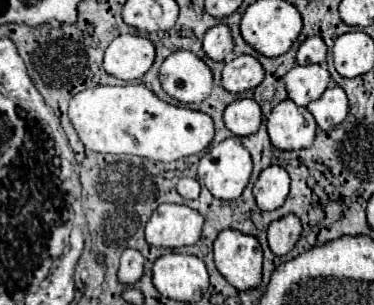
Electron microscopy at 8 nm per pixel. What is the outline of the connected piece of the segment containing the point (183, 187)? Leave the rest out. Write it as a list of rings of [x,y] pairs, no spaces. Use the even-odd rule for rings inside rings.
[[[180,178],[176,188],[180,196],[186,200],[196,200],[200,196],[200,182],[196,178]]]

